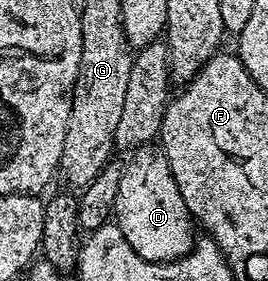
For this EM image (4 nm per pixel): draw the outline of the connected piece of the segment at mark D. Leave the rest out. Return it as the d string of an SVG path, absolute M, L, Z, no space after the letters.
M148 144L140 146L124 159L123 176L119 176L119 192L115 192L115 204L111 211L112 221L123 232L123 242L131 244L135 252L143 260L152 262L173 262L182 258L193 249L195 241L195 219L190 214L187 204L183 204L183 195L179 193L179 184L175 184L175 176L171 176L171 168L167 164L167 156L160 145Z

